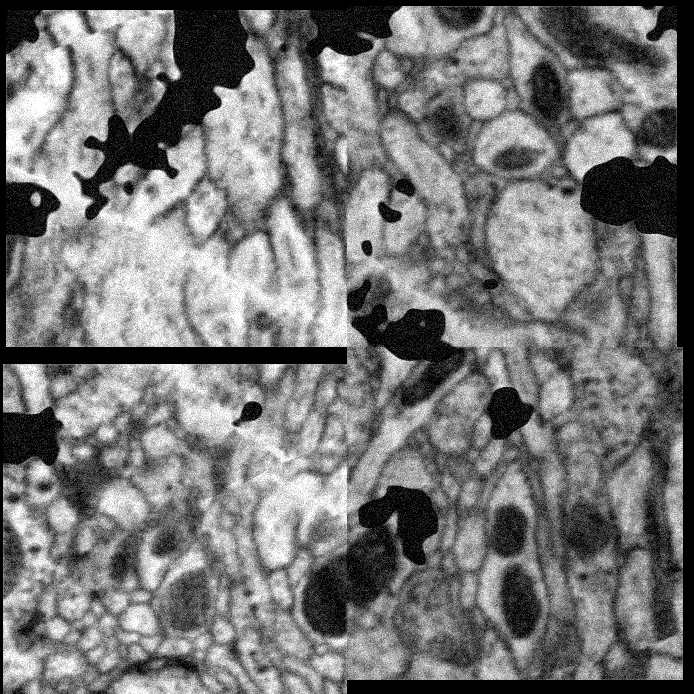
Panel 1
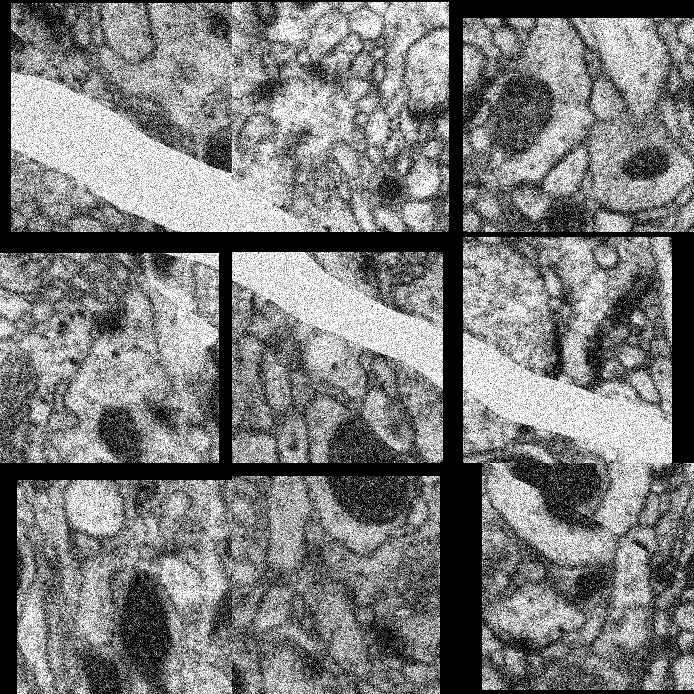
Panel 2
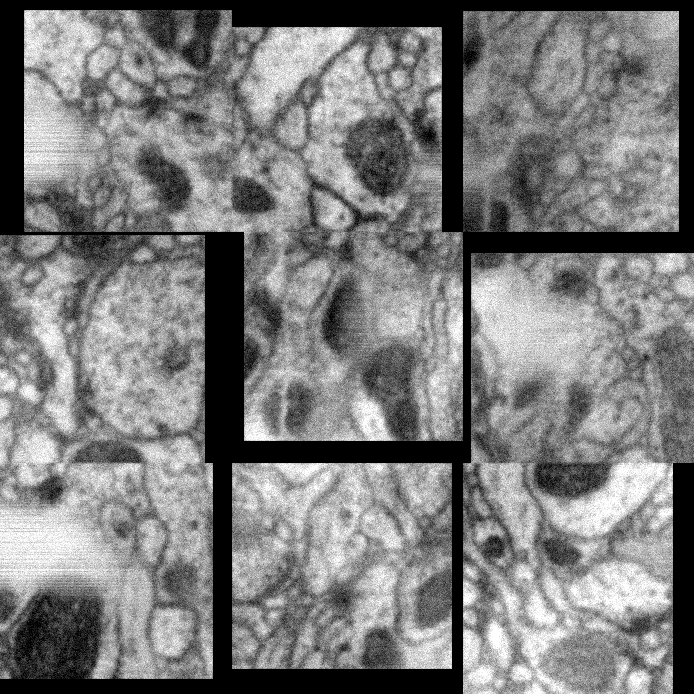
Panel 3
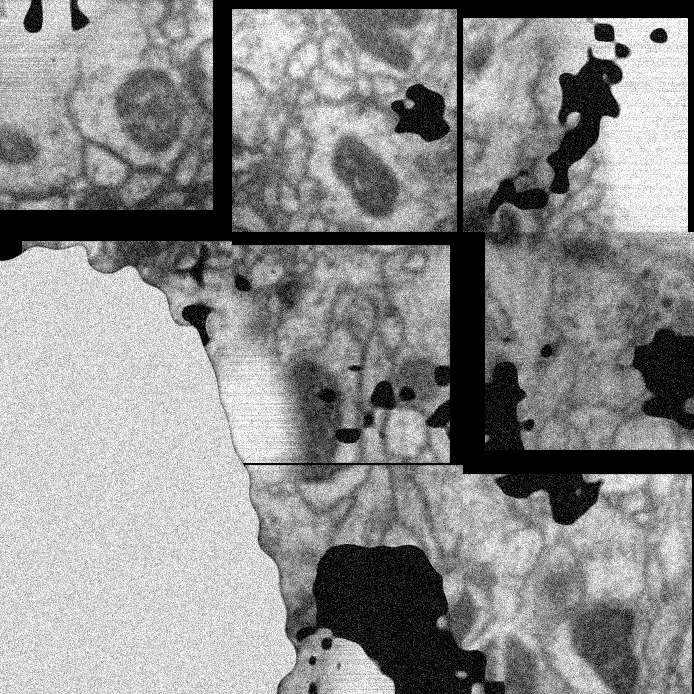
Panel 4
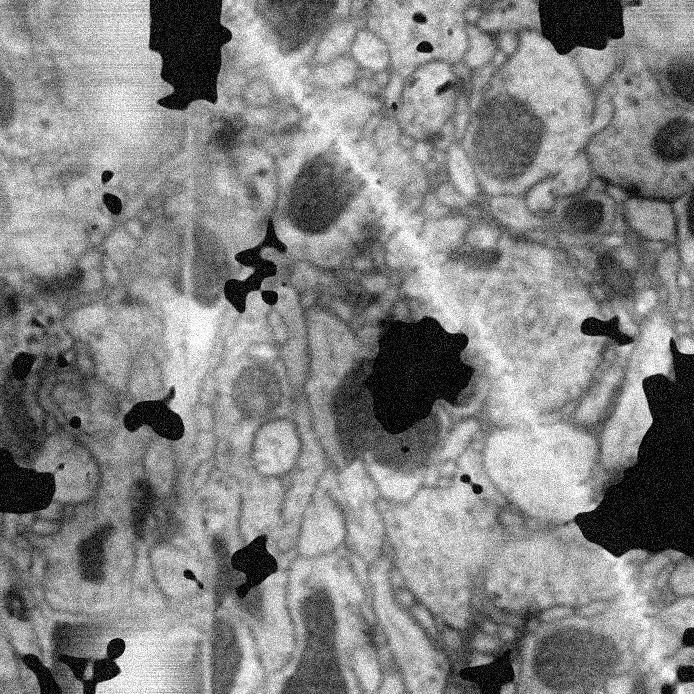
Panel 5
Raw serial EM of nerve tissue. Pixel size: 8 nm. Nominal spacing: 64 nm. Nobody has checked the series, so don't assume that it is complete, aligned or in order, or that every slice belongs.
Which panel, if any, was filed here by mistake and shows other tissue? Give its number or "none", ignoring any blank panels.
1

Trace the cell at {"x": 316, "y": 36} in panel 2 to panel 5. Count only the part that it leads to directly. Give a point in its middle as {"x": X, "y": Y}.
{"x": 339, "y": 40}

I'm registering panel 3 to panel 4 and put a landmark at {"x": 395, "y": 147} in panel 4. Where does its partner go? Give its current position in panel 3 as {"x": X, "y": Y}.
{"x": 193, "y": 149}

